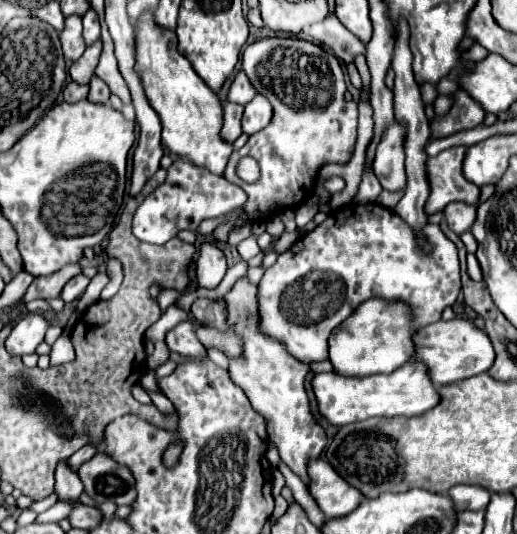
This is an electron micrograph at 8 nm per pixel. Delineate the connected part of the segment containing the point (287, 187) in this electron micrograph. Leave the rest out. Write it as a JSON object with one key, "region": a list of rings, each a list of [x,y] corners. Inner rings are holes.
{"region":[[[280,36],[260,38],[246,46],[242,54],[242,70],[250,78],[256,92],[266,96],[274,106],[274,116],[264,130],[252,134],[246,146],[230,156],[224,178],[232,184],[238,184],[248,194],[248,202],[242,210],[232,212],[236,220],[214,230],[216,240],[226,240],[234,226],[266,218],[274,210],[296,208],[304,204],[314,192],[318,170],[330,162],[348,162],[356,142],[358,106],[344,100],[346,80],[342,64],[336,56],[328,54],[314,42]],[[278,48],[284,48],[290,54],[284,54],[276,60],[274,52]],[[244,156],[254,158],[260,166],[260,180],[254,184],[240,180],[236,174],[236,166]]]}

